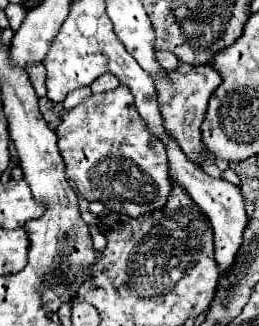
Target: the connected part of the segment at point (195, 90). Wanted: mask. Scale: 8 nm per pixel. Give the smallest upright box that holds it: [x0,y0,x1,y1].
[153,63,221,163]

